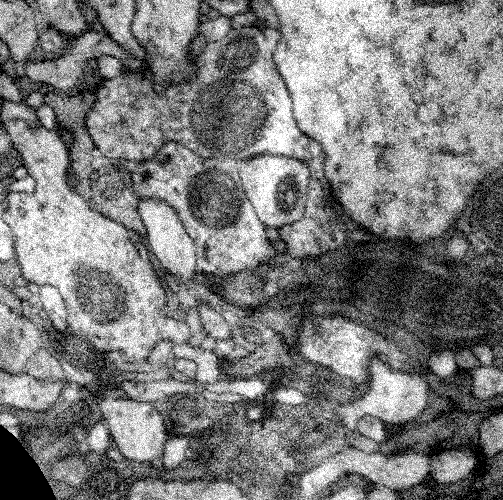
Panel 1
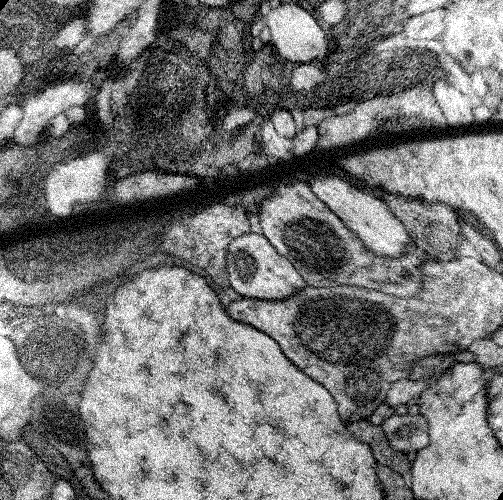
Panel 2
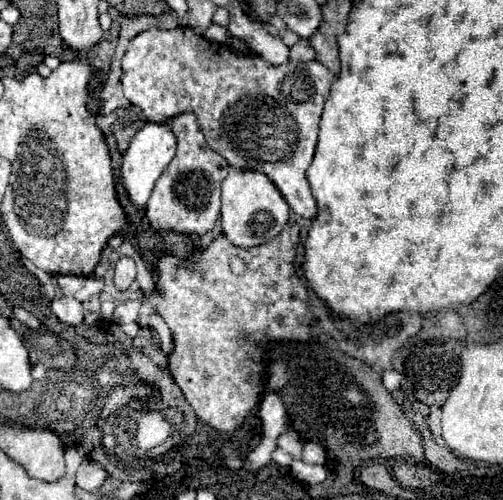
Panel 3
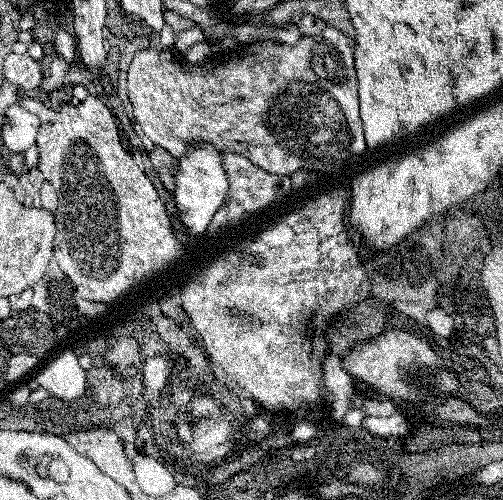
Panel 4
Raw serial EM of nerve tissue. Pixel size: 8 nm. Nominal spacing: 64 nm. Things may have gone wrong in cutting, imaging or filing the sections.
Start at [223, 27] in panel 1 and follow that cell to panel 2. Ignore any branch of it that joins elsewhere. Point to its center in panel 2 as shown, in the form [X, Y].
[400, 392]

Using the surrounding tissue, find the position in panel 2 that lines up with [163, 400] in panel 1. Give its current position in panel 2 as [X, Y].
[289, 80]

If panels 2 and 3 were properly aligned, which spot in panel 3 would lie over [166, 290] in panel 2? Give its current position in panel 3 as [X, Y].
[328, 278]

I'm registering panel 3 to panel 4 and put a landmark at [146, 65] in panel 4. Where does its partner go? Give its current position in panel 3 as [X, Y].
[152, 38]

